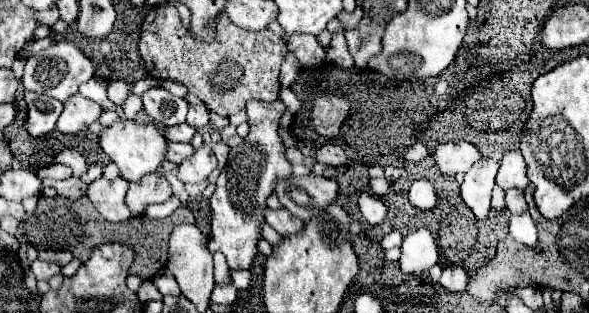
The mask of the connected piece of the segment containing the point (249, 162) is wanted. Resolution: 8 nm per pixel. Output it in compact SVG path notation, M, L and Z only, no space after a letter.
M252 99L246 105L250 133L242 139L242 145L230 151L228 163L218 175L216 191L210 197L212 207L212 239L208 241L208 249L222 251L230 269L250 269L258 247L256 241L260 239L260 221L264 221L266 211L266 197L274 193L274 185L282 177L292 175L292 165L286 159L286 147L278 135L280 119L286 107L280 99L276 101L260 101Z

